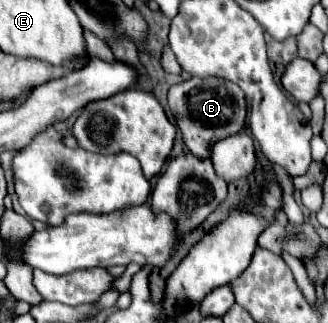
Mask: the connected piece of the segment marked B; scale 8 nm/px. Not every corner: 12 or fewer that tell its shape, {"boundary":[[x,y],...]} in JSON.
{"boundary":[[219,77],[169,89],[183,141],[209,157],[245,125],[245,93]]}

